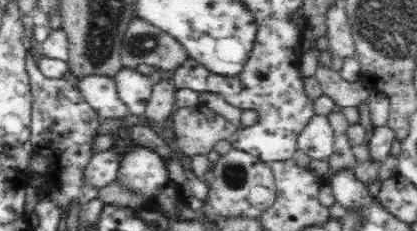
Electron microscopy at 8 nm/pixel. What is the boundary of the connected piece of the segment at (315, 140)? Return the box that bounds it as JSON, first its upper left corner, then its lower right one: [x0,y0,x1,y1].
[297,115,335,159]

